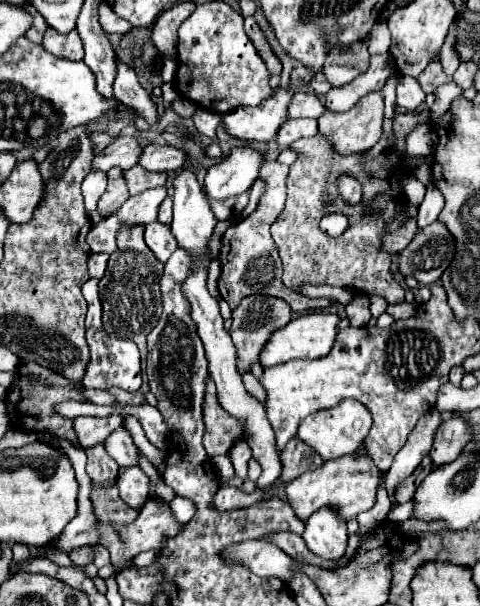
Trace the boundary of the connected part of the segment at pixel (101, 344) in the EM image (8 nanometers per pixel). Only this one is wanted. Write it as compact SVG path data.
M89 279L83 285L83 297L89 305L85 325L87 325L87 341L91 347L91 361L87 365L87 373L83 377L85 387L93 389L111 389L111 387L121 387L129 393L137 393L141 389L141 363L139 363L139 349L133 341L127 339L111 339L103 325L101 325L101 301L99 301L99 279Z

